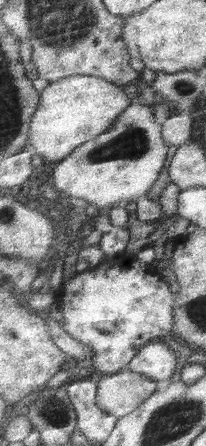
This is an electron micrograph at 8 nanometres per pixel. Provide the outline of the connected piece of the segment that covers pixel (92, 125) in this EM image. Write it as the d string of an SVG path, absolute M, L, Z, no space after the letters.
M77 75L52 82L42 92L42 103L32 122L29 147L49 161L65 160L87 141L105 134L138 100L131 99L122 85L103 77Z

